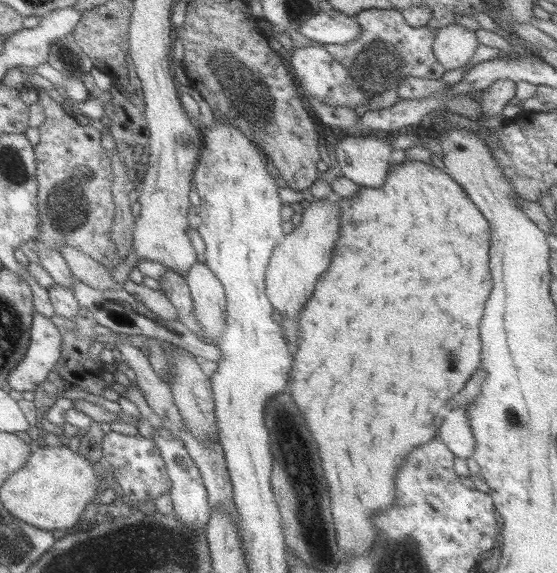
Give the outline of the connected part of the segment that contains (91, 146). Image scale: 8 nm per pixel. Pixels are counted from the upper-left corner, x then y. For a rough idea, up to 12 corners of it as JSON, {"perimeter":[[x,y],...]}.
{"perimeter":[[37,89],[35,240],[110,270],[112,160]]}

